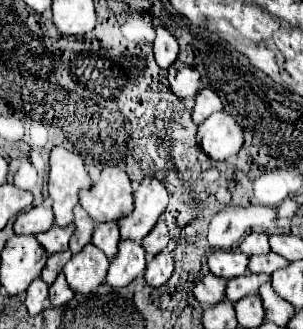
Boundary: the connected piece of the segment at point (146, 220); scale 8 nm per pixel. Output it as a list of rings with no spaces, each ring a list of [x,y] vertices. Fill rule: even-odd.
[[[146,177],[134,191],[134,211],[120,219],[120,237],[140,241],[154,229],[158,217],[168,205],[166,187],[154,179]]]

